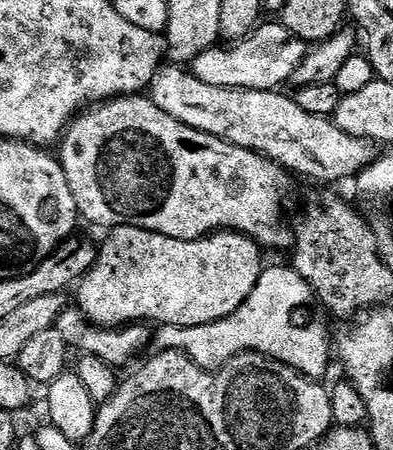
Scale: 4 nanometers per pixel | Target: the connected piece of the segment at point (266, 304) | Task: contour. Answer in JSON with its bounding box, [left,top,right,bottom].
[151,266,331,378]

